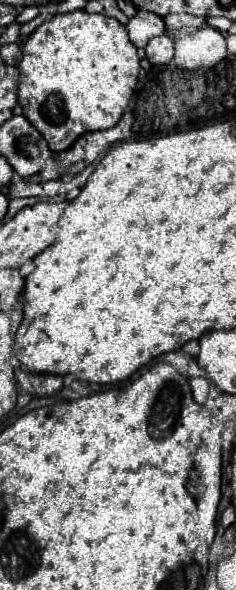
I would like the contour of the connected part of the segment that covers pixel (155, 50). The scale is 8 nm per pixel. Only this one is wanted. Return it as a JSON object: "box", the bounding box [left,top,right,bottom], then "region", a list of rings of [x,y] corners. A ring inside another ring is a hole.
{"box":[145,34,173,64],"region":[[[161,34],[157,38],[151,38],[145,46],[145,52],[147,52],[149,62],[153,62],[153,64],[169,62],[173,58],[173,40],[165,34]]]}

